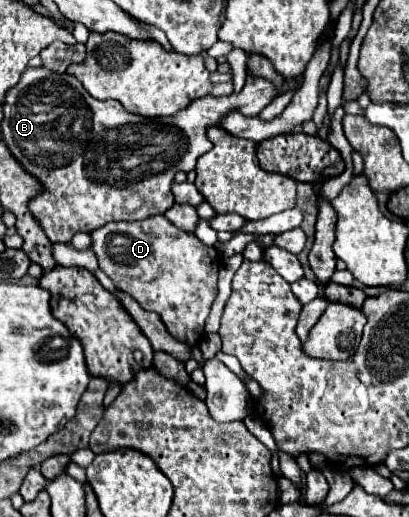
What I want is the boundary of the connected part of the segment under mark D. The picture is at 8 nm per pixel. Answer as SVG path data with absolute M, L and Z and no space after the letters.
M152 216L140 222L110 222L92 232L92 250L98 258L100 270L108 274L108 278L138 300L146 310L156 312L168 332L188 346L196 346L204 334L204 322L210 314L210 306L218 294L218 270L222 264L222 256L214 246L202 244L194 234L186 234L176 228L164 216Z

